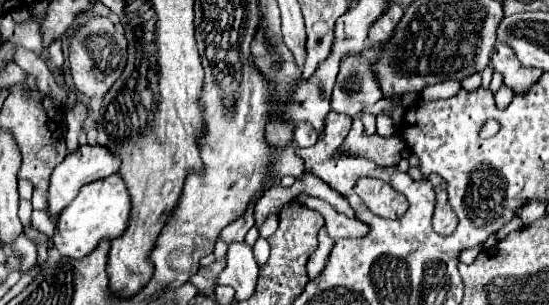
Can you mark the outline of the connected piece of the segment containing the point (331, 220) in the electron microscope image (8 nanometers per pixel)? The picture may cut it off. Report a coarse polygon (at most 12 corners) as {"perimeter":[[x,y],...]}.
{"perimeter":[[299,194],[297,200],[321,212],[333,240],[361,238],[369,228],[337,214],[325,200]]}

